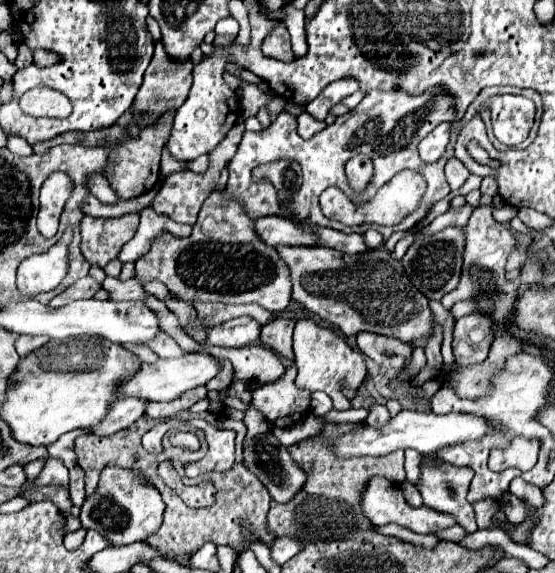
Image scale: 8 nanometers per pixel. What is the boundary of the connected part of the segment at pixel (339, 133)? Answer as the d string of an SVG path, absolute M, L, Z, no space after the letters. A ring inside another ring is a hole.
M396 88L396 90L370 90L364 94L362 102L350 110L348 114L342 114L342 116L336 116L334 124L324 128L322 132L314 134L310 140L304 140L300 138L300 134L296 132L296 118L292 118L290 114L280 114L266 130L260 130L260 132L244 132L244 138L240 142L240 148L238 152L234 154L234 158L230 160L230 178L228 178L228 196L230 198L238 198L248 216L250 218L258 218L258 216L266 216L266 214L282 214L280 212L280 202L276 200L276 190L272 188L272 184L268 182L254 182L252 180L252 170L260 164L270 164L270 162L276 162L276 160L282 160L282 158L290 158L294 162L300 164L302 168L302 174L304 174L304 182L302 182L302 188L300 192L296 194L296 204L292 204L292 210L296 212L296 216L300 216L300 220L308 220L312 224L320 224L320 226L328 226L328 228L334 228L334 230L340 230L340 232L346 232L346 234L352 234L352 232L366 232L370 228L378 230L382 236L384 236L384 242L394 234L394 232L400 232L400 230L412 230L426 214L428 210L442 198L448 196L450 192L450 186L446 182L446 176L444 176L444 164L448 162L448 158L454 156L454 144L456 144L456 138L450 140L448 144L448 150L446 154L436 162L436 164L426 164L418 158L418 150L416 146L420 144L420 140L424 140L440 122L448 120L448 122L454 122L456 128L454 128L454 134L458 134L458 130L466 124L466 120L470 120L470 116L474 116L474 112L478 110L478 114L482 116L484 124L486 124L486 130L488 130L488 138L490 142L494 144L496 150L508 150L508 146L500 144L494 134L492 134L492 126L490 126L490 114L488 110L482 108L484 100L488 96L494 96L494 94L508 94L508 92L514 92L514 88L484 88L476 100L472 102L472 106L466 110L466 114L462 116L462 120L456 120L456 108L454 108L454 96L450 92L446 92L444 88L430 88L418 96L414 94L408 94L404 92L402 88ZM354 154L368 154L374 162L374 178L370 182L370 186L366 188L364 194L356 194L356 192L350 192L348 184L346 184L346 176L344 176L344 164L354 156ZM404 168L410 168L410 170L416 170L420 172L426 182L428 182L428 194L424 196L420 208L416 208L414 214L410 214L404 222L400 222L398 226L394 228L384 228L380 224L360 224L360 226L344 226L340 224L338 220L328 220L326 216L322 216L322 210L320 210L320 202L318 202L318 196L328 188L328 186L338 186L354 204L364 200L364 204L368 200L374 198L374 194L382 188L382 184L386 184L396 172L404 170Z

